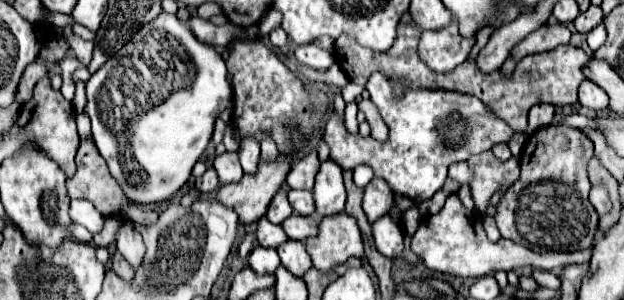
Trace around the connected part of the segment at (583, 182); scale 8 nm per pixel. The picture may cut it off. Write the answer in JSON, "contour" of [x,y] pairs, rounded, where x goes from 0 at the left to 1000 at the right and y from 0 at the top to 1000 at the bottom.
{"contour":[[[873,420],[854,440],[835,500],[835,593],[806,647],[793,693],[803,787],[854,840],[944,827],[960,733],[944,673],[941,547],[947,527],[950,473],[925,427]]]}

